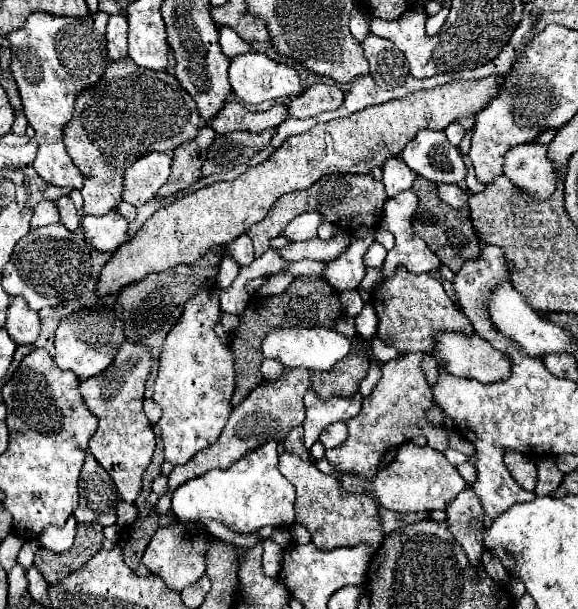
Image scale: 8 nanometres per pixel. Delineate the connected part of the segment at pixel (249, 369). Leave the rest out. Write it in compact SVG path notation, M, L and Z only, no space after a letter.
M296 277L282 295L270 297L252 297L240 315L238 329L230 335L232 353L234 353L234 369L236 369L236 391L232 397L232 405L238 407L254 387L258 387L264 377L260 373L262 363L262 339L276 329L292 329L292 327L326 327L334 329L338 319L344 317L344 309L340 303L340 293L324 279L324 277Z

